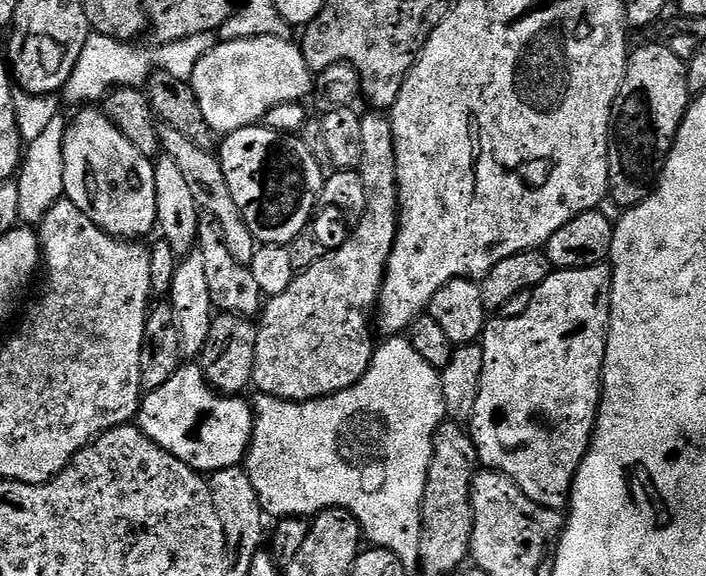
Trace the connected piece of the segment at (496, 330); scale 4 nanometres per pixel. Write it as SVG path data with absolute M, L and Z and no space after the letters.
M607 263L595 264L589 268L562 268L553 270L531 293L528 305L524 312L512 316L509 320L489 319L484 325L482 343L484 346L484 369L482 370L482 382L478 390L478 402L474 404L474 414L470 421L470 435L479 463L485 469L495 470L506 474L519 486L522 494L530 498L543 508L555 508L564 510L568 507L568 497L572 494L572 483L580 463L584 460L585 454L592 441L592 431L596 428L596 415L600 413L600 393L604 379L604 355L608 345L608 323L612 313L612 270Z

